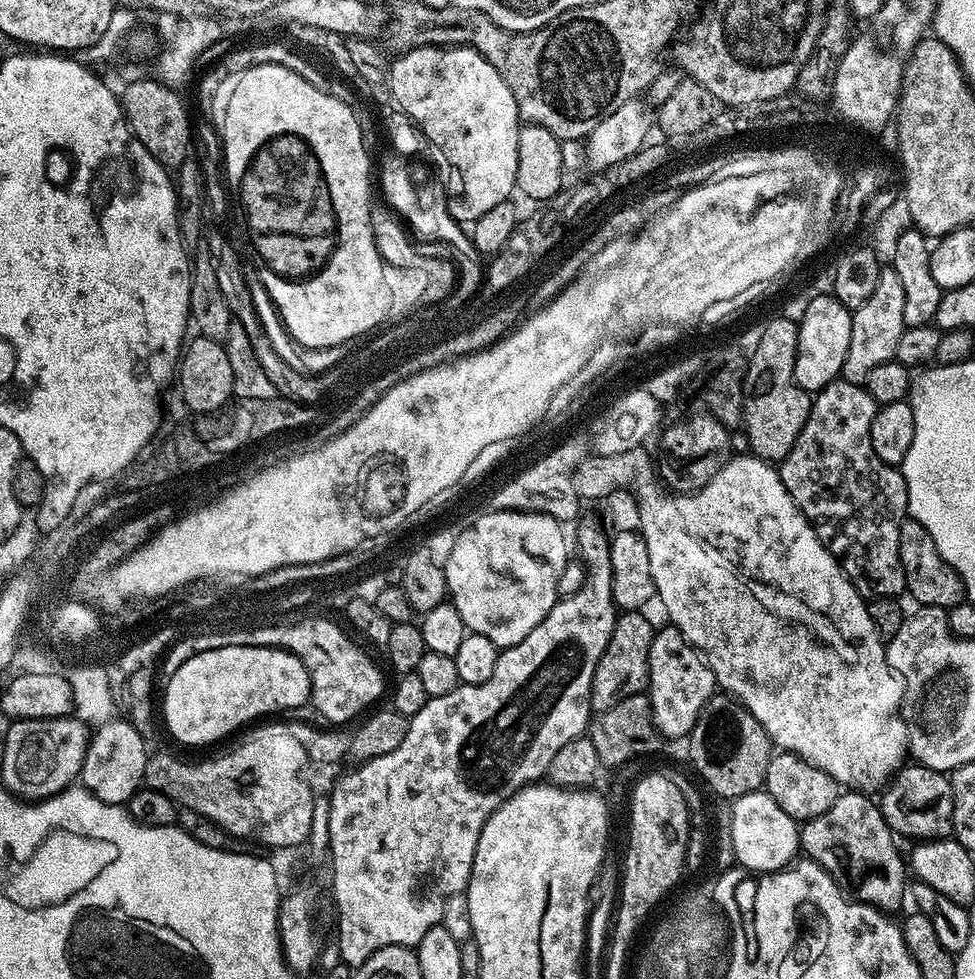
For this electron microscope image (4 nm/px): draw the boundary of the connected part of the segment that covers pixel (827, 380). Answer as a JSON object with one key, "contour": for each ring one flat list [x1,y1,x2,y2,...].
{"contour":[[820,294,824,296,813,295,806,308,806,312,802,314,802,318,798,321,798,346,796,347,796,365,794,366,794,374,797,382,809,392,815,394,821,388,825,388,827,384,831,384,833,380,837,379,843,373,844,363,846,362,846,350,850,350,850,326,852,325,852,312,846,306,842,306,842,302,838,302,836,297,831,294]]}

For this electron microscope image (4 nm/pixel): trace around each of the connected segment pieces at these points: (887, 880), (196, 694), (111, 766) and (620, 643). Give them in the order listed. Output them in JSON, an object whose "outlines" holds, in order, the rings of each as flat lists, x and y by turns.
{"outlines":[[[859,790,841,791,826,814,818,814,800,828,800,847,807,859,818,862,841,886,849,880,855,899,892,914,904,896,906,900,906,860,896,849,897,837,881,814,879,803,872,799]],[[230,645,195,652,170,675,164,688,164,724,184,744,212,744,259,716,307,705,312,694,306,666,283,648]],[[113,718,108,720,91,733,79,779,82,781,83,787,87,788,89,792,92,792,102,802,124,806,127,805,128,800,144,784,144,771,146,770,146,762,150,752,149,749,144,749,146,741,140,736,133,724,127,719,120,719]],[[621,611,616,618,610,642,594,670,592,683,593,713,610,710,610,706,618,706,622,698,641,695,648,682,648,659,654,635,654,627,644,617,643,611]]]}

